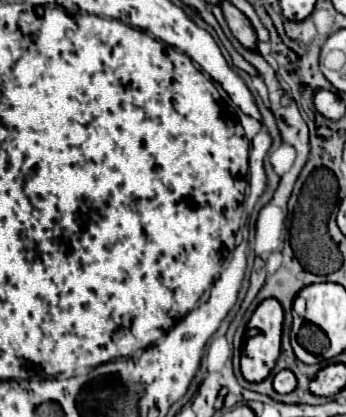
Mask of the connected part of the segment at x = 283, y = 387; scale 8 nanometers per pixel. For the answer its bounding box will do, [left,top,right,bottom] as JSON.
[273,371,297,393]

